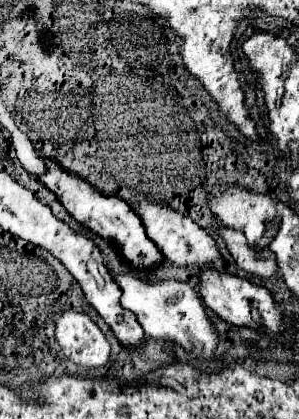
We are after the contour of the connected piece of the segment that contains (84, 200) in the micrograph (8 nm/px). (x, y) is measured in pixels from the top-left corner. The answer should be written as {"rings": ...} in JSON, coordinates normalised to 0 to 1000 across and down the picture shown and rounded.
{"rings":[[[157,379],[157,408],[124,422],[171,461],[191,465],[197,484],[224,499],[224,508],[251,523],[271,527],[284,542],[298,542],[311,556],[324,556],[344,570],[378,570],[385,580],[398,575],[398,589],[411,599],[411,613],[452,637],[452,642],[512,642],[525,632],[538,632],[545,609],[532,609],[532,594],[518,594],[512,575],[492,566],[478,532],[465,527],[465,513],[398,470],[358,470],[338,456],[324,456],[298,432],[284,432],[278,422],[231,413],[217,403],[204,403],[204,394],[191,394],[184,384]]]}

